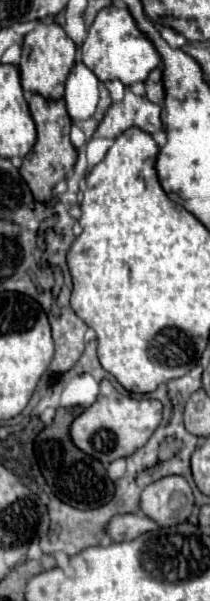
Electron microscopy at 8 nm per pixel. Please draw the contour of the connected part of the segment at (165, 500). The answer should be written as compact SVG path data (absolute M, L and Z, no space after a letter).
M166 476L144 488L140 508L156 524L172 526L188 520L194 508L194 496L182 476Z

